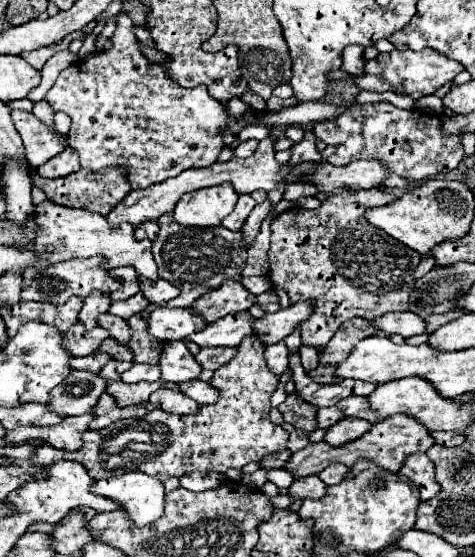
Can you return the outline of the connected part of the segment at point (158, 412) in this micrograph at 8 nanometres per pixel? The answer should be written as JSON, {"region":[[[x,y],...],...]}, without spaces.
{"region":[[[248,335],[248,339],[242,339],[236,355],[228,361],[228,365],[222,365],[210,380],[210,384],[219,388],[220,401],[214,405],[200,405],[200,411],[196,415],[168,415],[162,409],[154,409],[150,411],[144,419],[138,421],[136,425],[136,435],[138,439],[134,443],[124,445],[122,453],[110,455],[108,453],[108,429],[96,429],[96,431],[84,431],[82,435],[82,447],[78,451],[60,451],[54,449],[50,445],[40,445],[36,447],[36,453],[30,455],[30,463],[38,465],[38,467],[46,467],[52,463],[58,463],[62,459],[68,461],[76,461],[80,463],[88,475],[92,475],[92,479],[106,479],[106,477],[114,477],[114,475],[122,475],[128,471],[142,471],[146,475],[156,475],[160,479],[166,477],[184,477],[186,473],[192,473],[196,469],[200,471],[226,471],[226,469],[240,469],[250,461],[260,461],[264,455],[276,453],[276,451],[284,451],[286,443],[288,443],[288,431],[284,431],[282,427],[274,425],[270,421],[270,397],[278,387],[278,377],[268,369],[266,361],[264,361],[264,345],[260,343],[260,339],[256,335]]]}

